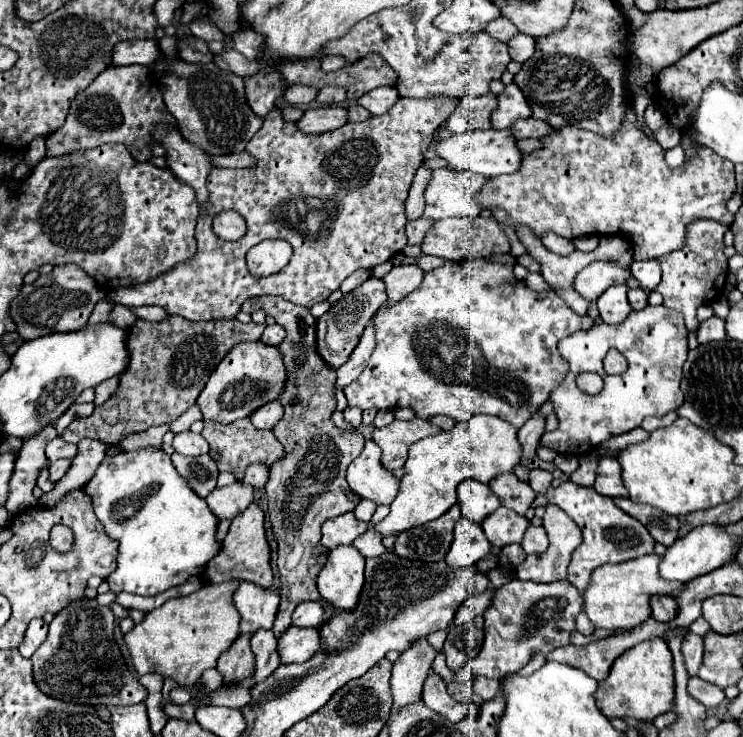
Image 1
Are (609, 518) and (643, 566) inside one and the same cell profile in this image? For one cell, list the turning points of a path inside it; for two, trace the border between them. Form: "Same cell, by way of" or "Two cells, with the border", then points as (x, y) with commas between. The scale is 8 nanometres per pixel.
Two cells, with the border (581, 592), (588, 586), (594, 569), (605, 564), (624, 563), (624, 561), (631, 561), (632, 559), (653, 553)

